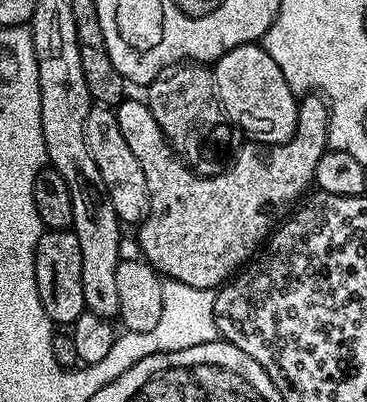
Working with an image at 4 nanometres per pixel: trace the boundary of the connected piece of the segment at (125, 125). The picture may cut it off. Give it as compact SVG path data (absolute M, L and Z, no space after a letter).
M316 92L303 95L298 103L297 128L292 139L271 148L260 144L241 145L235 151L236 159L229 170L221 169L209 174L193 170L180 155L172 151L172 145L166 140L162 128L158 128L158 120L154 120L147 101L140 99L139 102L128 96L115 107L122 137L126 139L126 144L130 144L130 152L138 156L142 172L146 172L148 213L144 221L139 223L138 241L141 255L156 269L157 274L168 280L190 284L190 288L216 290L261 249L262 243L271 235L277 223L305 197L309 189L307 186L313 185L318 160L329 149L328 103Z

